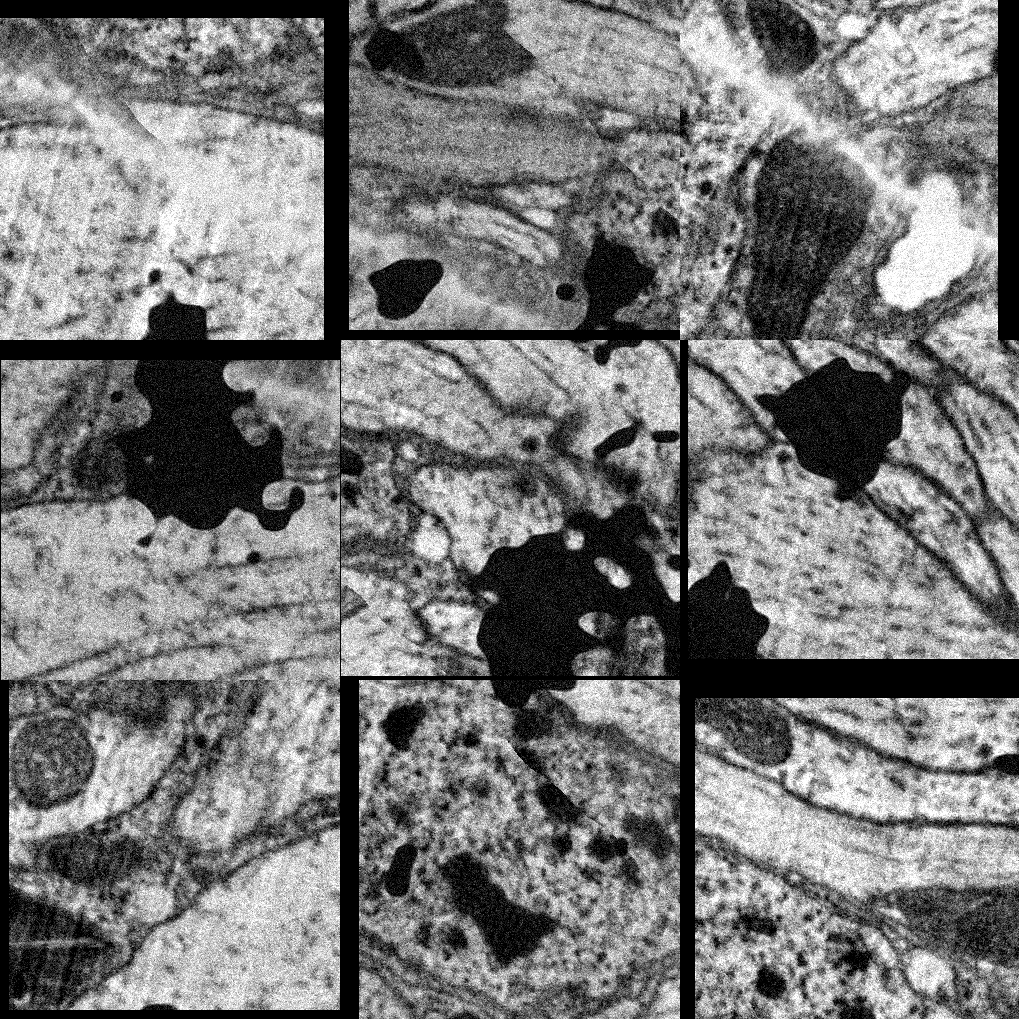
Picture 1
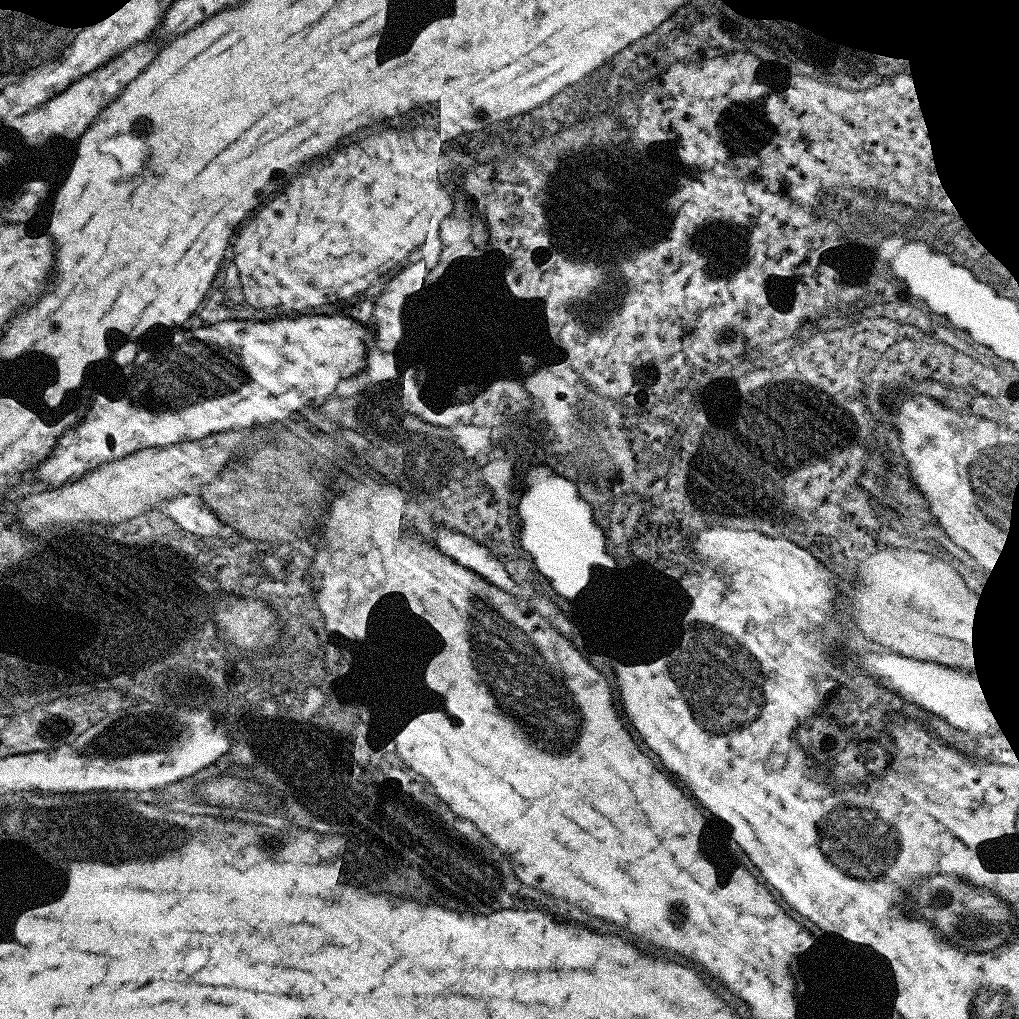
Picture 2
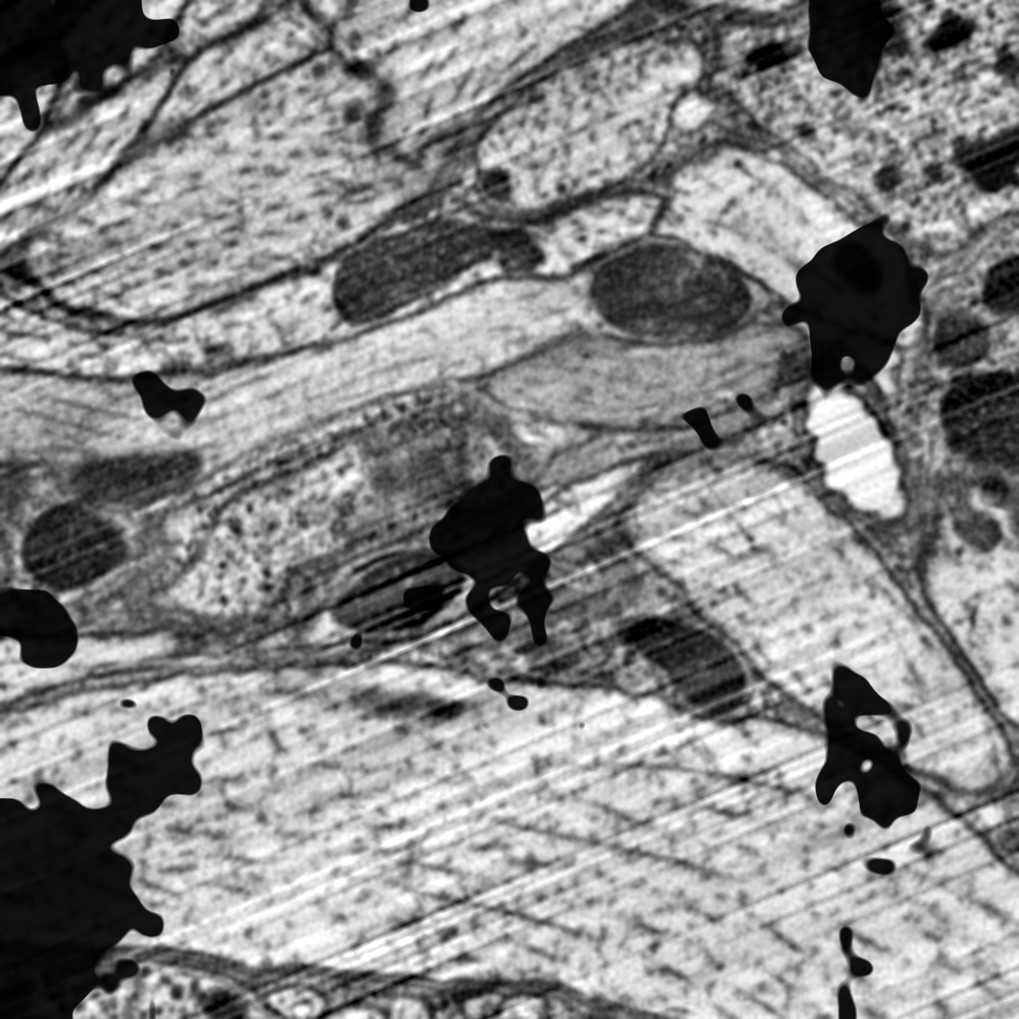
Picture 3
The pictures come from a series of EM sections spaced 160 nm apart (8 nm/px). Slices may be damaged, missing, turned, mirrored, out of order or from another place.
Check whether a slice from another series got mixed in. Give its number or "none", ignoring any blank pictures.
none

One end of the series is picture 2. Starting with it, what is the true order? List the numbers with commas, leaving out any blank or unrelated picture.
2, 3, 1

